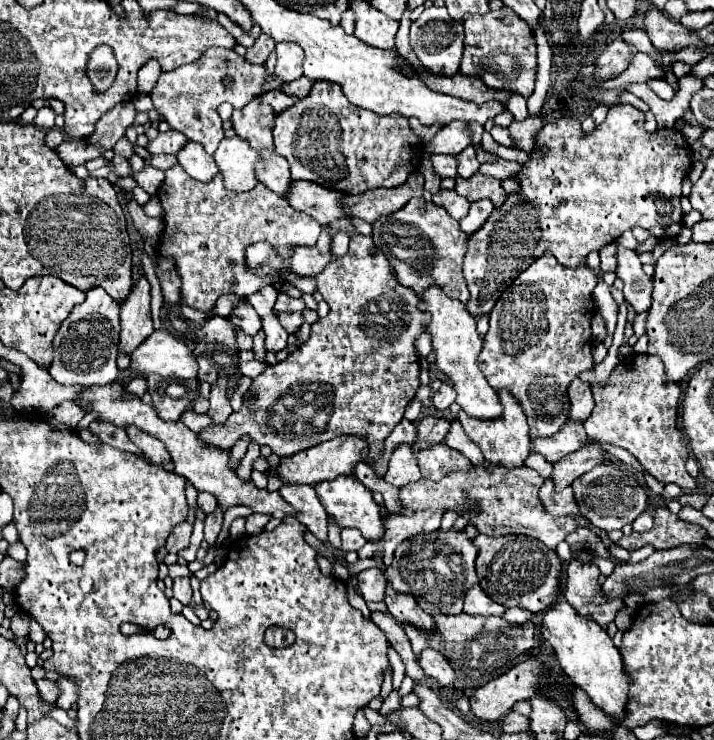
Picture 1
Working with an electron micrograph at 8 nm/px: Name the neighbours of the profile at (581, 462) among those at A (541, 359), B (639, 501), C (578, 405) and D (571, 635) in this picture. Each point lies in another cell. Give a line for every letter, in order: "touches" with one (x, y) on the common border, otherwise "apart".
A: apart
B: touches (587, 471)
C: apart
D: apart

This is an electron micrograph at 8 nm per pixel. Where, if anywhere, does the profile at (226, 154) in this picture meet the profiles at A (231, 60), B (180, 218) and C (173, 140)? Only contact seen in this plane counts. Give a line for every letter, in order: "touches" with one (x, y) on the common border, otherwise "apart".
A: touches (217, 146)
B: touches (233, 190)
C: apart

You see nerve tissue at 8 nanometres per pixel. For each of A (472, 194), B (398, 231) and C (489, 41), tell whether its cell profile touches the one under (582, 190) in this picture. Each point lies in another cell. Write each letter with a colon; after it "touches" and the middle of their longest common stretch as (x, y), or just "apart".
A: touches (503, 203)
B: touches (463, 273)
C: apart

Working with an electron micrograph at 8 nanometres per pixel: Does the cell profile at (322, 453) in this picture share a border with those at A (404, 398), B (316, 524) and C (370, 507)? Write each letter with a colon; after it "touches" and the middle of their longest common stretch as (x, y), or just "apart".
A: touches (334, 438)
B: touches (299, 484)
C: touches (333, 478)

